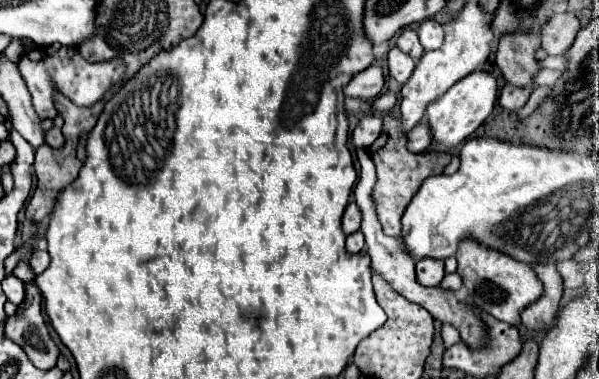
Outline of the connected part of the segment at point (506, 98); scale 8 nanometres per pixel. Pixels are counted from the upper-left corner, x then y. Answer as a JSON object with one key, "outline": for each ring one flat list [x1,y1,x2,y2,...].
{"outline":[[504,85,502,93,500,93,500,107,508,109,508,111,518,111,520,107,524,107,524,103,528,101,532,89,522,89,522,87,514,87,514,85]]}

